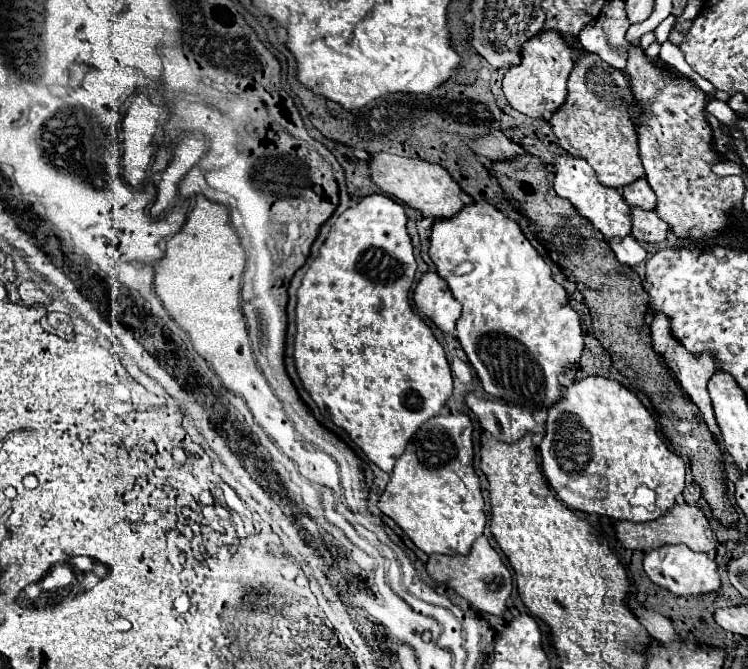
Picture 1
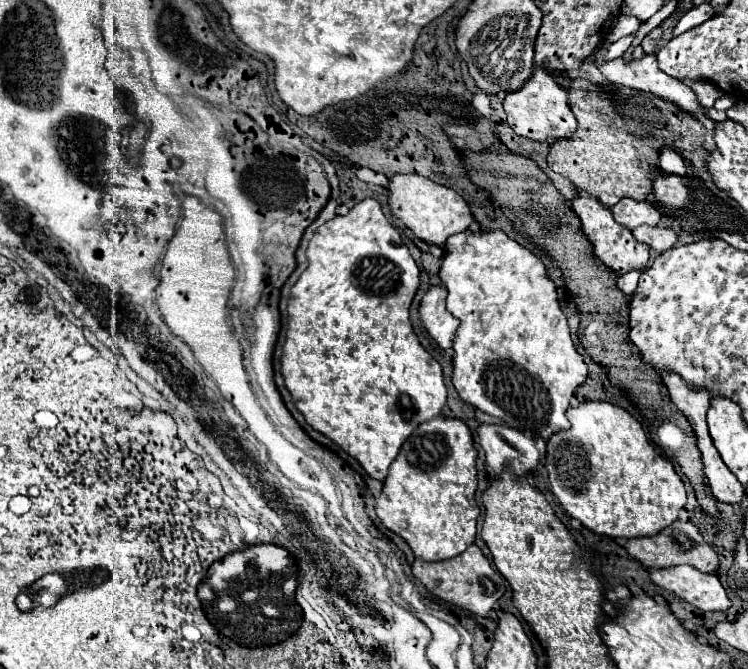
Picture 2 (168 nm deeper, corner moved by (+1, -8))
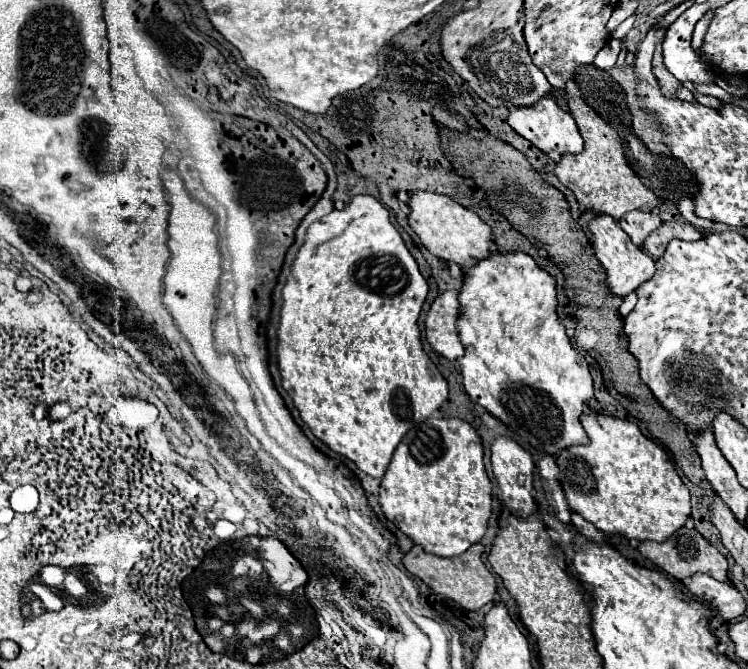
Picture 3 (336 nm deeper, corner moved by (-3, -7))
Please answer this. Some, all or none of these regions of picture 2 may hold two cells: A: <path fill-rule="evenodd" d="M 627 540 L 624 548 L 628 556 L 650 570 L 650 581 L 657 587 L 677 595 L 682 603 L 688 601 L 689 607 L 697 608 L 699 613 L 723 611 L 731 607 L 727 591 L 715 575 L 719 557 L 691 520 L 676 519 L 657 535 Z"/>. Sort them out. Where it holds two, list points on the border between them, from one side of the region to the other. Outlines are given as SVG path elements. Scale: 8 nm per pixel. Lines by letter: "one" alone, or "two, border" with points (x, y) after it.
A: two, border (650, 570), (652, 568), (686, 563), (700, 571), (712, 572), (714, 574)

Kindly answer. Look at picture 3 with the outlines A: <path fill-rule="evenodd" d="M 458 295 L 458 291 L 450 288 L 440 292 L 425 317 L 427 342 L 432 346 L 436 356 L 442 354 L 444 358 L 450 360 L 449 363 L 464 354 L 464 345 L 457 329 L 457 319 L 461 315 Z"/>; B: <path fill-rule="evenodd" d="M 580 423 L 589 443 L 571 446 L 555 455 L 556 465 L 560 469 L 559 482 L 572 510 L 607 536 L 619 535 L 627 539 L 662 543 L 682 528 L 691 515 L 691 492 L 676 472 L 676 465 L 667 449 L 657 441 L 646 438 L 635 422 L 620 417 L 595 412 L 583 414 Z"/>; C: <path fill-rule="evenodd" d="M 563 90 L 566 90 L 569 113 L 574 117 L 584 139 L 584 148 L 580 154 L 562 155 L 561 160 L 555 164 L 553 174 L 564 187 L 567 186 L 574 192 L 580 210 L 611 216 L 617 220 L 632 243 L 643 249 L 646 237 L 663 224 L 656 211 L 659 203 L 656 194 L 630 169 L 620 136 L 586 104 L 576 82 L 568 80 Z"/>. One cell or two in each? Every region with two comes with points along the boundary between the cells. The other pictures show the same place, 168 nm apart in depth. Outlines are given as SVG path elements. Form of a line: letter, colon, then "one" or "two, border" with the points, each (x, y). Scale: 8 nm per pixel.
A: one
B: one
C: two, border (655, 211), (632, 209), (627, 211), (618, 221)

